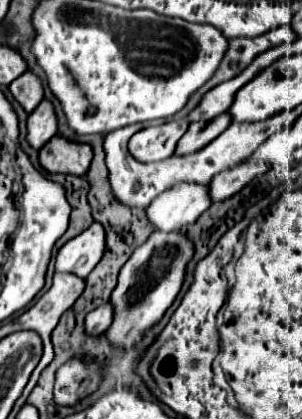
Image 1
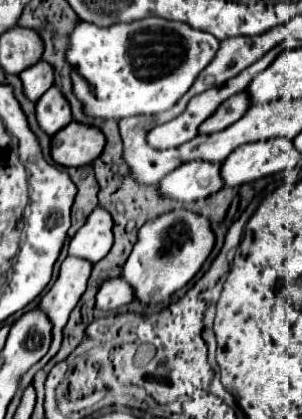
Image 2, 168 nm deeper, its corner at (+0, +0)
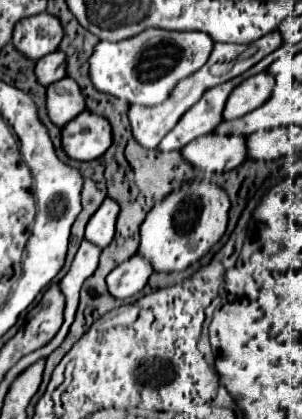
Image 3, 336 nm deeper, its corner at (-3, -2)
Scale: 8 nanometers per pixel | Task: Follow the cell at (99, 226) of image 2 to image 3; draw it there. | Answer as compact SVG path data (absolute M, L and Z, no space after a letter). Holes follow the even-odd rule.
M105 198L99 210L89 218L85 228L85 238L101 248L105 248L115 236L115 220L119 214L119 204L113 198Z

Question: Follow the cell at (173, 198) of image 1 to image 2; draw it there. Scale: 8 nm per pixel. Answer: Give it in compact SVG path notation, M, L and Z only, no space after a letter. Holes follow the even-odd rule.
M182 164L158 184L158 194L174 202L198 202L218 192L224 184L218 176L220 164Z

